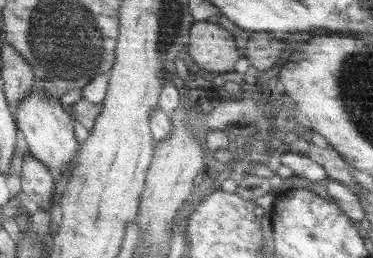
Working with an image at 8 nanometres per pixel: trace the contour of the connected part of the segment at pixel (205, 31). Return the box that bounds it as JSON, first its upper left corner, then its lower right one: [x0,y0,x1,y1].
[189,22,245,74]

